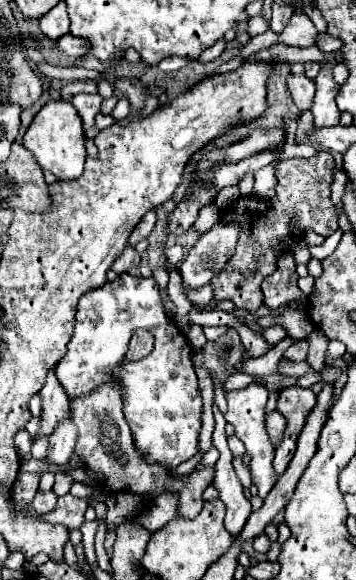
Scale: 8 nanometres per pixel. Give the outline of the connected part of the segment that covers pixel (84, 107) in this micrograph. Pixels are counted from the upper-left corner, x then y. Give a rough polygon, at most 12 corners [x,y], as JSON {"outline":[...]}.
{"outline":[[78,94],[72,104],[86,130],[94,126],[104,98],[100,94]]}

